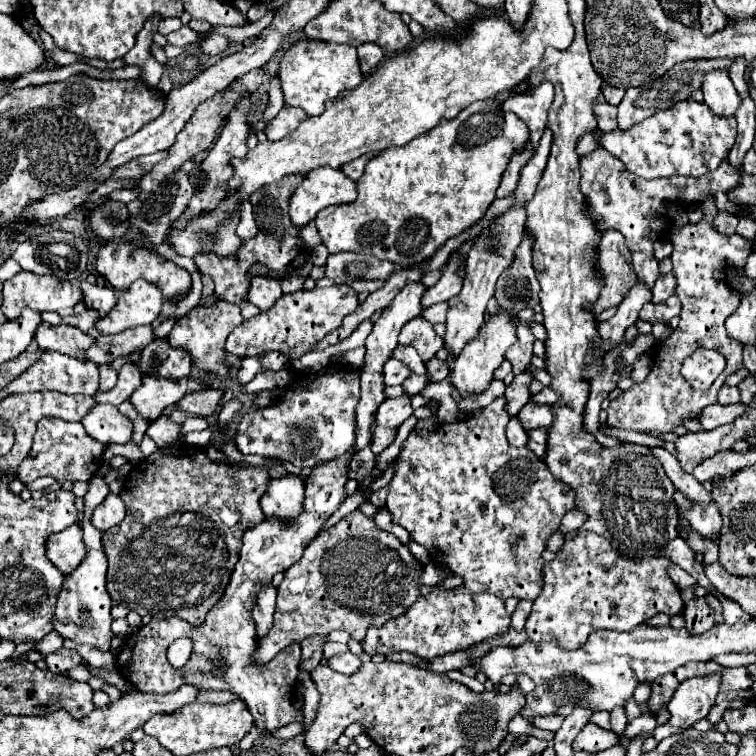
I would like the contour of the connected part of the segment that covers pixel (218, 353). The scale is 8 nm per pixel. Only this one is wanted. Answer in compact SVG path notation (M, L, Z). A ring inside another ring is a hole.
M218 300L214 306L196 306L184 318L180 318L176 322L172 332L168 334L168 342L172 348L186 350L192 358L192 364L198 370L204 370L204 372L216 374L222 380L228 380L230 378L230 366L226 362L228 352L226 352L224 344L226 344L226 338L230 336L230 332L236 326L240 326L242 320L244 318L240 314L240 308L236 304L224 302L224 300Z

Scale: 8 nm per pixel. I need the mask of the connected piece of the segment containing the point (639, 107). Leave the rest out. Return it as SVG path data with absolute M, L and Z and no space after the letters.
M718 58L718 60L686 60L680 62L676 66L672 66L672 70L668 70L668 74L656 78L654 82L640 86L640 88L630 88L626 92L626 96L622 98L622 102L618 104L618 126L620 130L628 130L636 124L636 120L646 120L648 116L652 116L658 110L666 110L670 106L674 106L680 100L688 100L692 96L692 92L702 88L702 80L708 72L712 70L728 70L732 66L732 58Z

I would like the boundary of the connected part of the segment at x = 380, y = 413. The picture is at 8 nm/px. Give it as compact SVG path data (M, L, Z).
M398 396L398 398L386 398L378 410L376 410L376 422L378 426L386 428L398 428L406 418L412 416L412 404L410 396Z

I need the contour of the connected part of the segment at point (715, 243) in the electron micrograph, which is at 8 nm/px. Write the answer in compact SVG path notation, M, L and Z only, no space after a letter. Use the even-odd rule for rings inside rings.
M708 196L704 202L700 202L700 210L704 212L704 216L698 224L676 228L670 236L670 242L674 246L670 258L674 264L674 276L678 280L676 296L682 302L680 324L670 338L660 340L654 346L650 376L610 402L608 424L614 428L624 428L640 434L672 432L676 426L682 424L684 418L698 418L704 407L716 404L718 390L722 388L724 378L742 368L742 346L740 342L732 340L724 328L724 320L740 306L740 294L732 292L732 288L724 282L722 272L726 270L726 266L734 266L742 272L752 250L752 242L738 234L724 236L714 228L714 220L718 216L716 198ZM698 348L718 350L726 358L726 368L710 386L710 390L694 390L680 374L684 358L692 356Z

